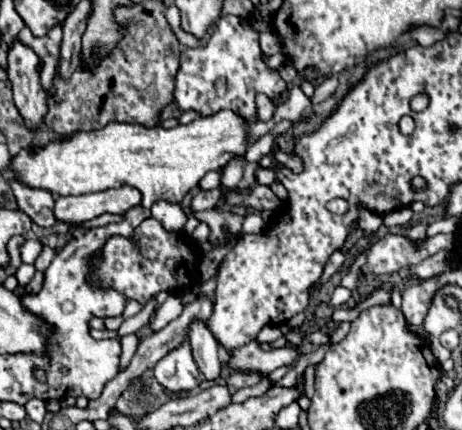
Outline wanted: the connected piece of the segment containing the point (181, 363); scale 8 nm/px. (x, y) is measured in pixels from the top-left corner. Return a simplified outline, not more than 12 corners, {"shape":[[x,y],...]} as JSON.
{"shape":[[190,342],[170,350],[154,368],[168,390],[194,390],[200,374]]}

